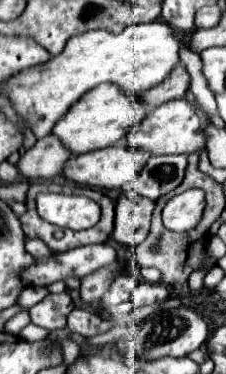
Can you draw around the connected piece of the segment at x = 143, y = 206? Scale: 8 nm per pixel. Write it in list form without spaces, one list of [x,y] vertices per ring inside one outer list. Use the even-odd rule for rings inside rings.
[[[128,190],[120,196],[116,204],[116,222],[114,222],[114,240],[124,246],[138,246],[146,240],[150,230],[150,216],[154,202],[142,198],[138,192]]]

